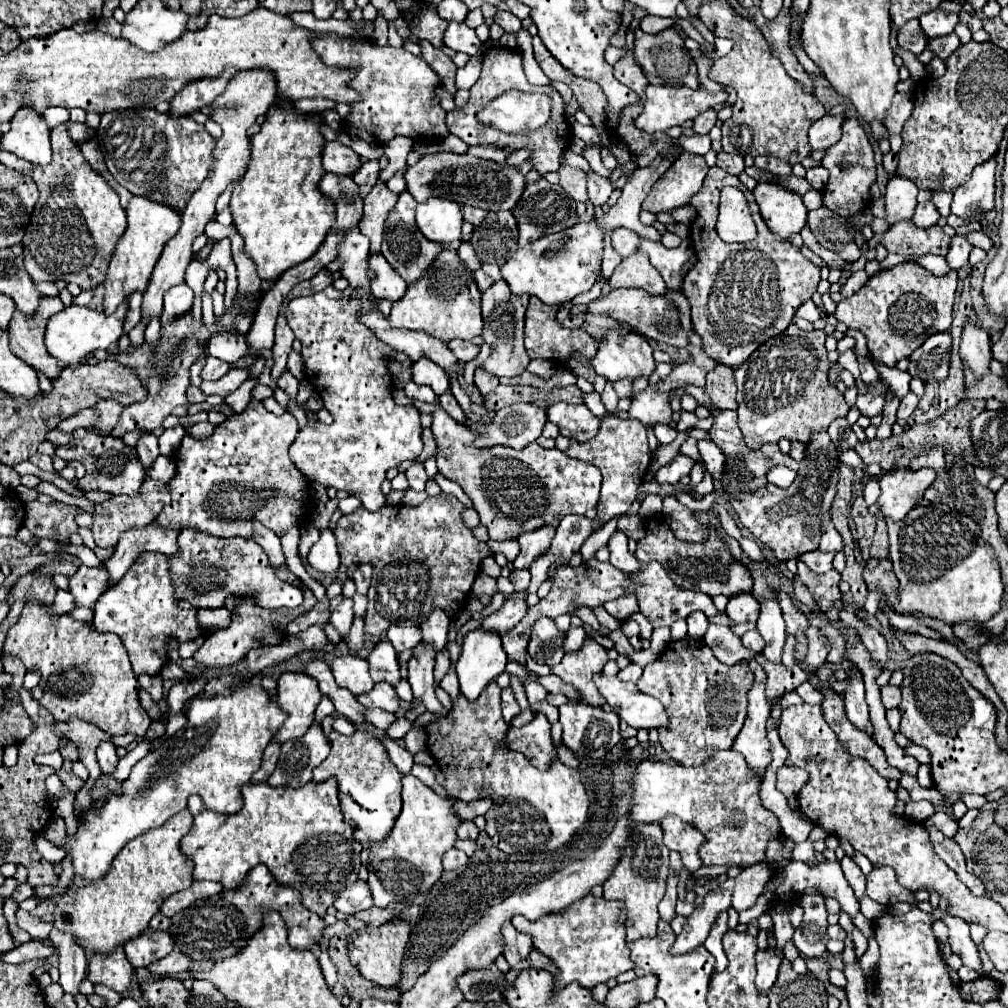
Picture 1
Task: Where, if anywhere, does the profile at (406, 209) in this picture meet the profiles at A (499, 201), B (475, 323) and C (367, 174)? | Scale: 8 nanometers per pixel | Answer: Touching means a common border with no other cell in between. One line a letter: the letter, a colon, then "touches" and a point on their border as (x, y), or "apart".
A: touches (412, 195)
B: touches (428, 266)
C: apart

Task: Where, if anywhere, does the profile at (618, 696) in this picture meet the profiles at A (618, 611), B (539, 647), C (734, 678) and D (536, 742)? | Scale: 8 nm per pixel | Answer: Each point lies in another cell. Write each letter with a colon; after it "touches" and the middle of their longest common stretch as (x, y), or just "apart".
A: apart
B: apart
C: touches (660, 702)
D: apart

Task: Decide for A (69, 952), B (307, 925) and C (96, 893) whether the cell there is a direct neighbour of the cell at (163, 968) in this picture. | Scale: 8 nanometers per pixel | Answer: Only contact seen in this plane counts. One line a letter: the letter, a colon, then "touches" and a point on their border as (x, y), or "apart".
A: apart
B: touches (184, 954)
C: apart

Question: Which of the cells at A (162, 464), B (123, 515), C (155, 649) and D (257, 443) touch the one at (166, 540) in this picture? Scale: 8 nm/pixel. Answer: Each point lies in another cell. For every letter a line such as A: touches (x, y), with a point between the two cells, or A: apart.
A: apart
B: touches (131, 528)
C: touches (135, 560)
D: touches (167, 527)

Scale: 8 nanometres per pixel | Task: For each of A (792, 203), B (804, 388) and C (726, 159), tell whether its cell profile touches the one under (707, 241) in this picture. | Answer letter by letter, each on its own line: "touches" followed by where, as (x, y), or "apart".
A: touches (764, 219)
B: touches (762, 343)
C: touches (726, 171)

